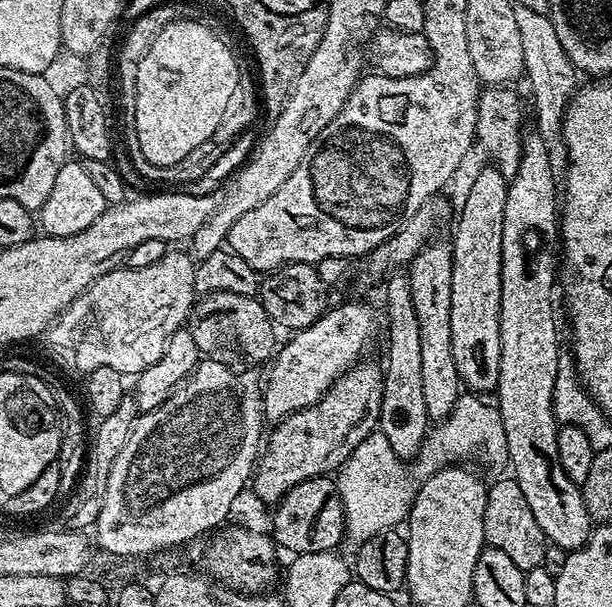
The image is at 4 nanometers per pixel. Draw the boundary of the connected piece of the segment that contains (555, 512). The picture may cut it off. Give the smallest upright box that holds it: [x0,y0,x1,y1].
[497,132,593,552]

